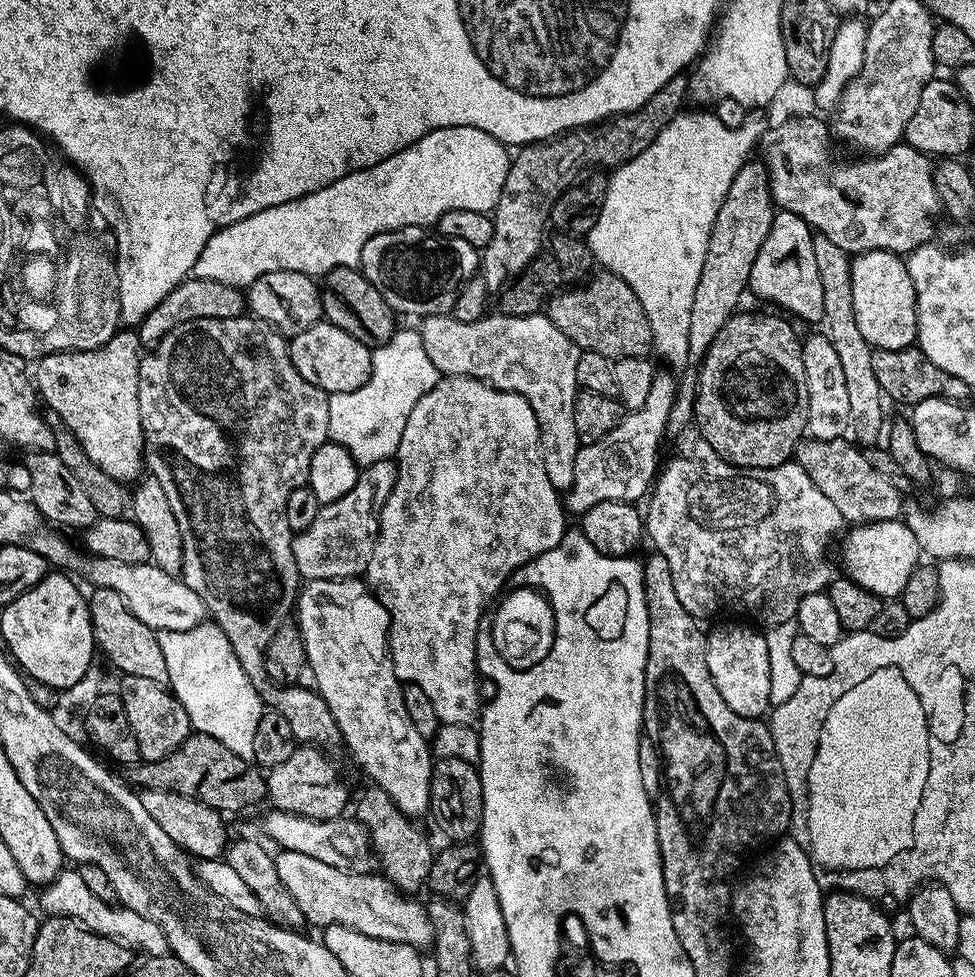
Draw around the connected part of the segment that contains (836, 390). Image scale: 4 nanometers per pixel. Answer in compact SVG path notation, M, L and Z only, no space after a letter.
M827 334L820 336L804 336L802 350L802 366L806 370L806 394L808 409L806 410L806 432L813 440L838 440L849 431L850 397L846 391L846 373L842 371L838 353Z

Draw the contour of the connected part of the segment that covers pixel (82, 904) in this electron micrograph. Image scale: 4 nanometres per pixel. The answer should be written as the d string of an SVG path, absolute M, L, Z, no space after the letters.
M61 871L60 875L41 891L44 893L40 896L40 904L48 916L68 916L92 932L97 932L99 936L116 940L133 950L141 948L141 953L144 954L157 951L158 929L153 920L129 908L117 906L115 903L107 904L102 902L102 898L94 898L94 894L90 894L90 890L86 887L86 882L82 882L79 871L68 871Z

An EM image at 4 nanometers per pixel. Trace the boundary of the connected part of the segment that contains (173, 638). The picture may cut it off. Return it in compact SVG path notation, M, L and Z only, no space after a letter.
M205 622L188 630L159 633L156 641L162 646L162 658L166 658L167 687L182 702L193 729L218 738L238 758L254 761L254 733L266 705L246 678L246 670L242 670L226 634L215 622Z

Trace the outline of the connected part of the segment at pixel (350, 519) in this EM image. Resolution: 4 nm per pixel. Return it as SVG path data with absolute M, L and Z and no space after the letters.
M392 460L374 462L361 471L350 494L342 494L338 502L320 505L318 518L292 537L294 562L305 581L351 580L367 573L376 535L380 533L380 512L395 481L396 465Z

